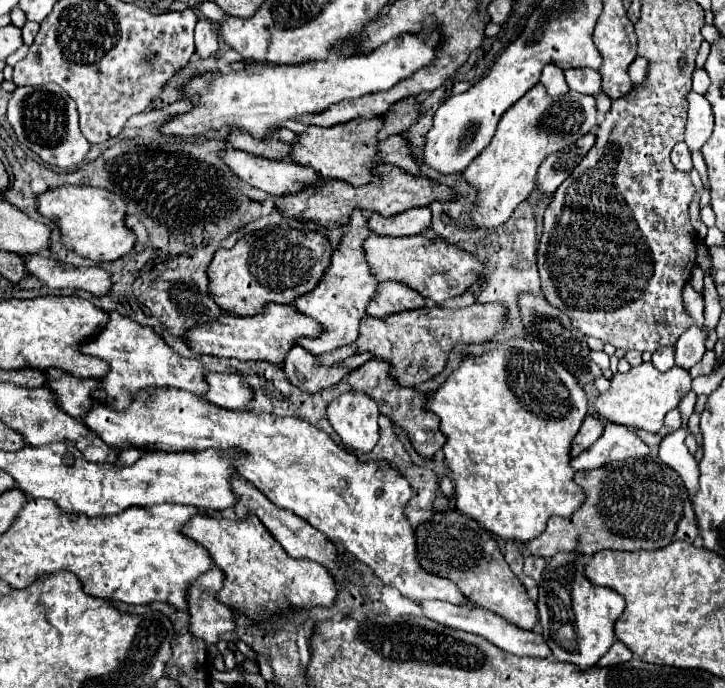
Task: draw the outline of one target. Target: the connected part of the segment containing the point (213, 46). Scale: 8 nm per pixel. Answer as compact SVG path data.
M200 20L196 24L196 32L194 32L194 40L196 40L196 54L200 58L208 58L210 54L214 54L218 50L218 30L210 20Z

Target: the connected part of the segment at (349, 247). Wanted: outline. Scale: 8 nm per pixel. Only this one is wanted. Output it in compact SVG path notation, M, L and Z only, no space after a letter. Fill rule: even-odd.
M356 208L352 212L352 220L350 224L344 228L344 238L336 250L336 254L332 256L332 266L328 268L328 274L318 282L316 290L304 294L304 298L298 298L294 302L294 306L318 320L322 326L324 326L324 332L318 336L318 338L300 338L298 344L304 346L308 352L314 352L314 354L326 354L326 352L332 352L340 346L346 346L346 344L352 344L356 338L358 338L358 328L362 324L362 318L366 316L366 308L370 304L370 300L376 298L378 294L378 280L376 276L372 274L372 268L370 264L366 262L366 256L364 256L364 238L368 238L372 232L368 228L368 216L364 216L364 210Z

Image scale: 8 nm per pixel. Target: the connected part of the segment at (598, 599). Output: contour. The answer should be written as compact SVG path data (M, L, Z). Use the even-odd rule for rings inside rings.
M580 550L558 552L550 558L542 572L540 594L538 594L538 614L542 636L546 638L552 654L560 662L572 662L582 670L596 666L598 658L614 644L614 622L626 608L626 600L602 586L594 586L584 576L584 556Z

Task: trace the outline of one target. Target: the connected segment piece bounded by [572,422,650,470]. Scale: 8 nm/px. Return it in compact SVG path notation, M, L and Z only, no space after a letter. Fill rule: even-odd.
M606 422L604 434L596 440L596 444L584 454L572 458L572 468L576 470L596 470L610 462L620 462L628 458L646 458L650 448L638 438L638 434L622 424Z

